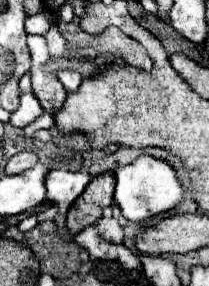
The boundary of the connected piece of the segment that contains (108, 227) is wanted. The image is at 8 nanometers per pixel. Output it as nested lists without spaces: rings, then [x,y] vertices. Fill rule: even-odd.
[[[102,216],[98,222],[96,222],[96,228],[100,230],[100,236],[102,238],[108,238],[110,242],[114,244],[122,244],[124,240],[124,230],[120,226],[120,222],[116,218],[108,218],[108,216]]]

